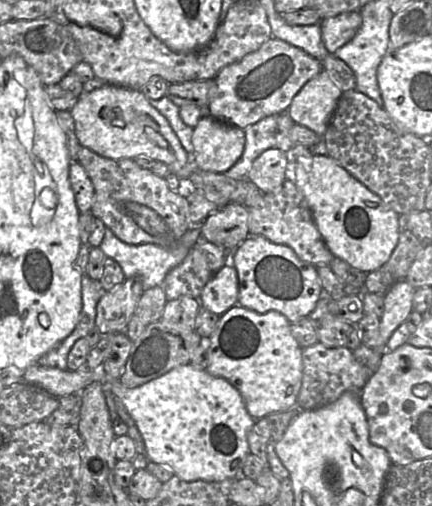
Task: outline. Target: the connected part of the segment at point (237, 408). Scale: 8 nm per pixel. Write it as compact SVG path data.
M187 363L179 365L143 385L129 388L123 385L120 380L114 380L107 376L102 366L100 369L84 367L71 371L34 364L24 371L23 380L43 388L57 398L81 393L93 382L100 382L103 391L110 389L126 406L142 435L149 461L169 468L184 481L216 482L232 477L236 477L238 480L245 477L243 464L246 456L250 453L248 433L254 426L256 419L248 413L240 392L228 380L215 377L207 370L198 369Z

